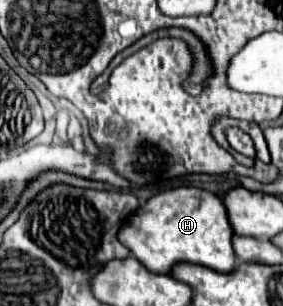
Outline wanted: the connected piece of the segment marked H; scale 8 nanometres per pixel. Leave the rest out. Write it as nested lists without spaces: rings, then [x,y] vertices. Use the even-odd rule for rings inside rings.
[[[178,187],[154,195],[136,211],[136,217],[122,227],[122,235],[118,235],[146,269],[166,275],[172,273],[176,263],[194,263],[220,273],[232,273],[238,265],[232,237],[234,229],[228,221],[224,201],[196,187]]]

